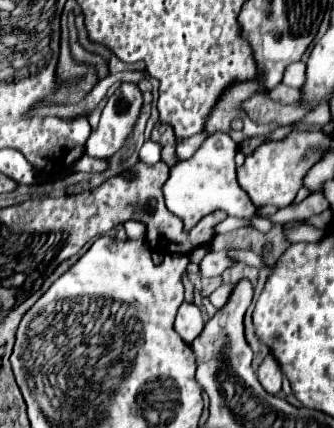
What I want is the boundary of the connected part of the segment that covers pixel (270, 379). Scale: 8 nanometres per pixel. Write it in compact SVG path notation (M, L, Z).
M269 355L265 357L265 361L261 363L259 371L257 371L257 377L259 377L259 383L265 387L267 393L275 395L281 391L281 381L283 381L283 375L281 375L281 369L279 369L279 363Z

